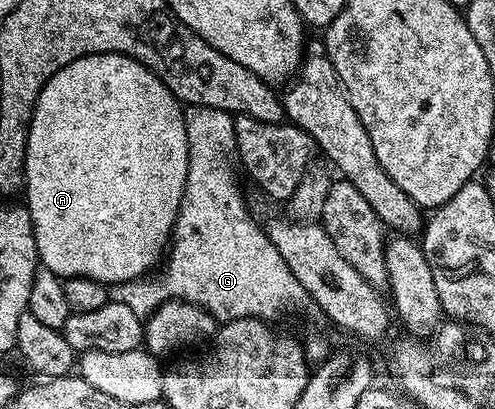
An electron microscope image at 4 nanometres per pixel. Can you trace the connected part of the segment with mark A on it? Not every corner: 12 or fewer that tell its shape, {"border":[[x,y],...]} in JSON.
{"border":[[72,60],[28,128],[38,261],[133,282],[188,180],[183,103]]}

